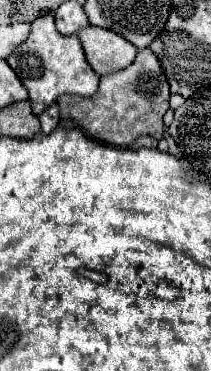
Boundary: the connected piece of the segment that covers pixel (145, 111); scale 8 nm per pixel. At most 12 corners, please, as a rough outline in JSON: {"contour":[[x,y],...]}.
{"contour":[[150,49],[102,75],[92,97],[62,95],[60,117],[126,147],[162,139],[168,81]]}

